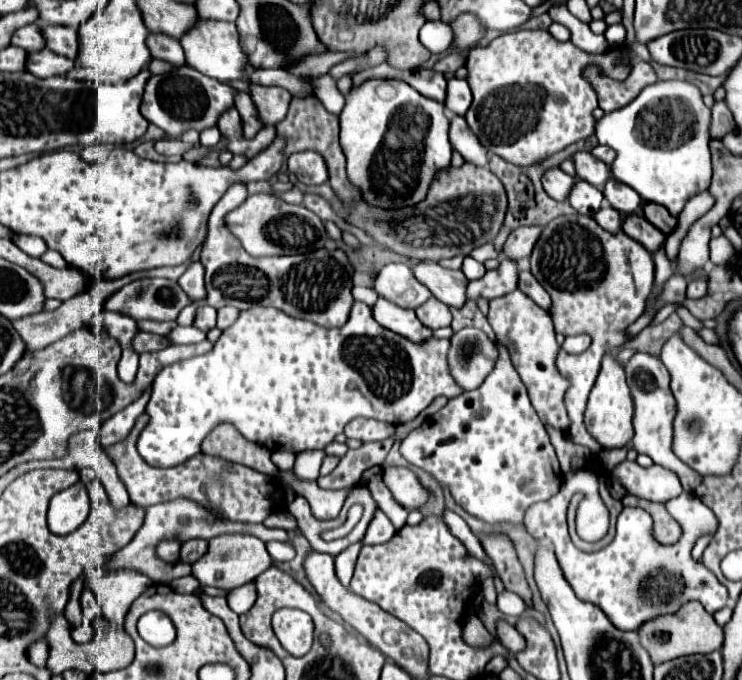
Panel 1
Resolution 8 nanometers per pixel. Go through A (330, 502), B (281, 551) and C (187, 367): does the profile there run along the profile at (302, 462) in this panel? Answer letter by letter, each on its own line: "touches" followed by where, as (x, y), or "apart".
A: touches (300, 477)
B: apart
C: touches (311, 449)

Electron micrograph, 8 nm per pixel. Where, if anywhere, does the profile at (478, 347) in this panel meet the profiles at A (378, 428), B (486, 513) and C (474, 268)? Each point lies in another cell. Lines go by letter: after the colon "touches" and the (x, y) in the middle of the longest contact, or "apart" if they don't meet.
A: apart
B: touches (488, 371)
C: apart

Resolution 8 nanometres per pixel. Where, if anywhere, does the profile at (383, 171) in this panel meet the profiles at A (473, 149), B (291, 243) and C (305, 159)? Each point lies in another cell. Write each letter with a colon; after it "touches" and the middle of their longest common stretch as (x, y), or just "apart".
A: touches (447, 133)
B: apart
C: apart

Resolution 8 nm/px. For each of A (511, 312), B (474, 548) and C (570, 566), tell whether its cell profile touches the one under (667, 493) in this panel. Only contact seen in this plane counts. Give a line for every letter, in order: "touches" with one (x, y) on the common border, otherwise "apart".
A: apart
B: apart
C: touches (673, 498)

